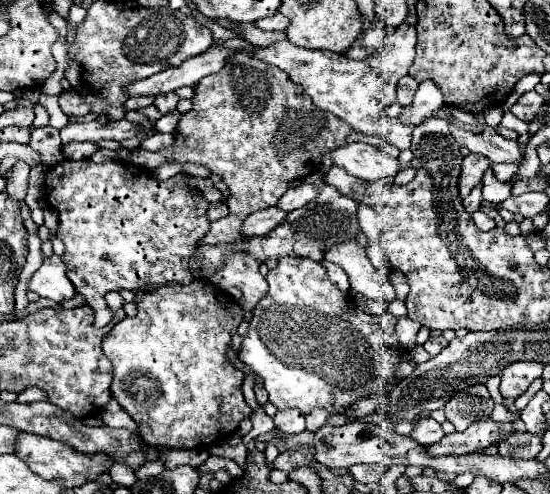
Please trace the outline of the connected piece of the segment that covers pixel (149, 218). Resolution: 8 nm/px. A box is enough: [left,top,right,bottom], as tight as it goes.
[43,160,209,328]

